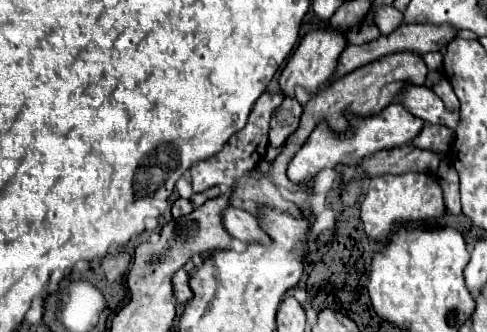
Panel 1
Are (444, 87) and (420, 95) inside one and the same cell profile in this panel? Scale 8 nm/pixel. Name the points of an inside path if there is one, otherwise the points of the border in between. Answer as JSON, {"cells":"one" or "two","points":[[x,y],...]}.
{"cells":"two","points":[[432,89],[442,99],[442,102],[444,102],[444,106],[450,112],[459,113]]}

